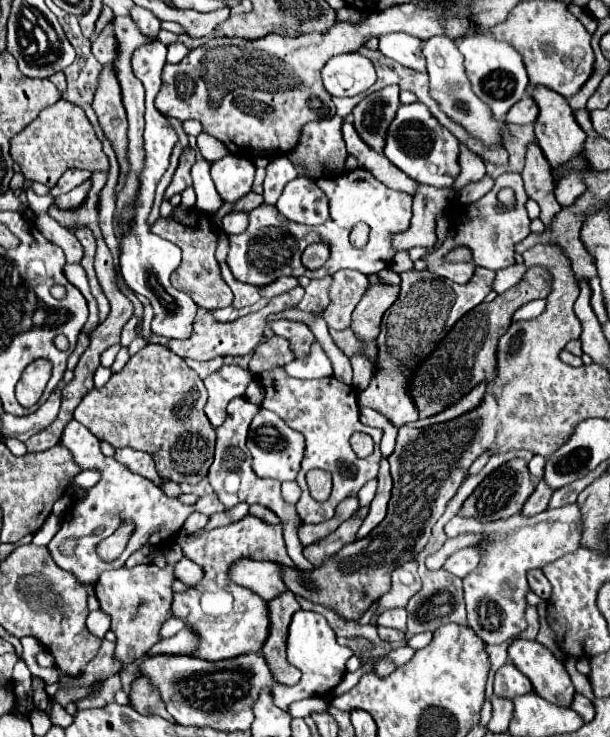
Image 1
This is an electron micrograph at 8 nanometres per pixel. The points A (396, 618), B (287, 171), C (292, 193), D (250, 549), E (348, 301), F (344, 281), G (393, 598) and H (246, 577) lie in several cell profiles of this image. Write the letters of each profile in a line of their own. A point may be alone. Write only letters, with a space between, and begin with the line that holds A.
A
B
C
D
E F
G
H

